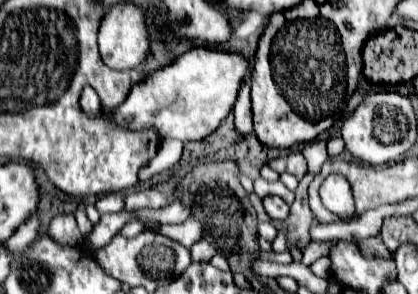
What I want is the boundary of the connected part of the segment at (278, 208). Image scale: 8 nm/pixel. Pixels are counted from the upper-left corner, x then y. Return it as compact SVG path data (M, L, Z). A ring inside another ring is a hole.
M267 196L263 198L265 212L271 216L271 220L285 220L289 216L289 206L279 196Z

